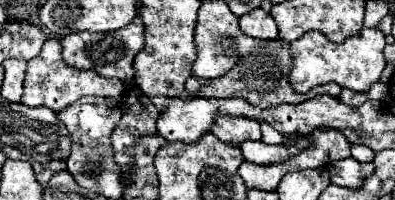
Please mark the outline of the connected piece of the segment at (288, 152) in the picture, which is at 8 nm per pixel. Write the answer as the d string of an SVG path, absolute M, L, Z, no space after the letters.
M299 138L295 144L291 146L267 146L263 142L243 142L241 150L243 150L243 156L247 162L253 162L253 164L281 164L289 158L293 158L299 150L305 150L313 146L313 142L309 142L307 138Z

